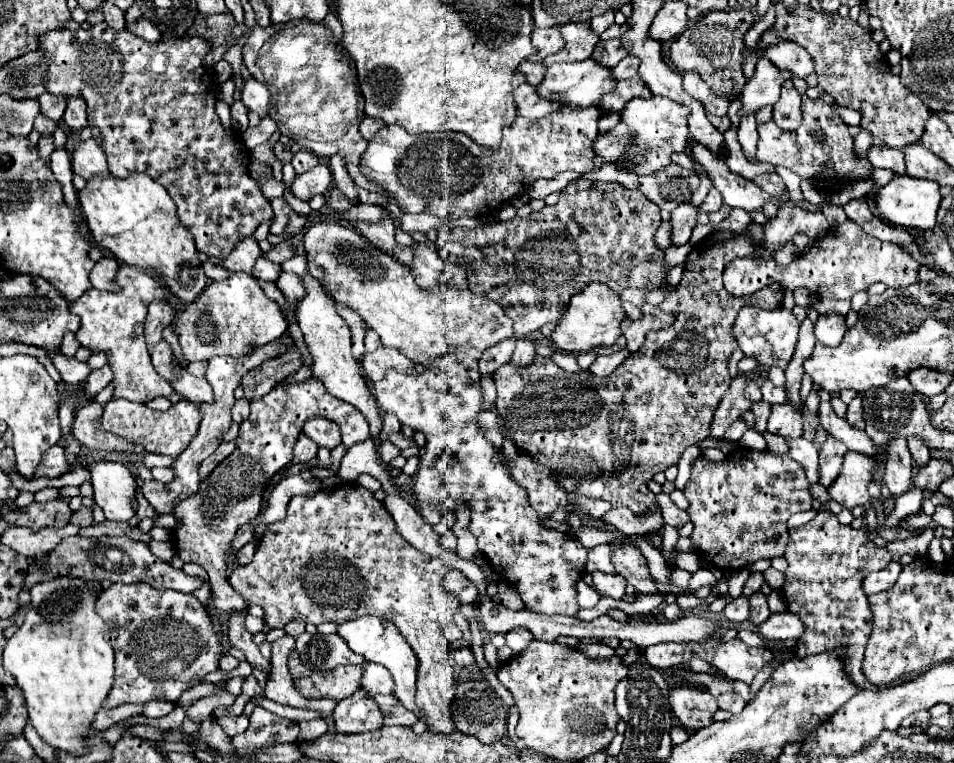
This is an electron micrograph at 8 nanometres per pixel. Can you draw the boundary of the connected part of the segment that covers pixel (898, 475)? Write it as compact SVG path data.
M895 438L887 446L887 462L885 462L885 474L883 480L891 492L893 498L905 494L911 486L913 476L913 464L911 454L907 452L905 438Z

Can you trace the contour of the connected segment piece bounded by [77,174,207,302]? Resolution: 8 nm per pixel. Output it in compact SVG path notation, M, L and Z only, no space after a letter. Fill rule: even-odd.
M147 174L127 178L93 176L77 194L89 232L101 248L129 266L139 266L165 276L167 286L183 302L195 300L207 286L207 276L197 258L193 236L179 224L175 204L167 190Z

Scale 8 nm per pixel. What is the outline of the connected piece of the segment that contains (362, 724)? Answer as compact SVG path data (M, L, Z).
M359 688L351 698L337 704L333 712L335 728L341 734L357 734L357 732L371 732L383 726L383 716L377 704L365 696Z

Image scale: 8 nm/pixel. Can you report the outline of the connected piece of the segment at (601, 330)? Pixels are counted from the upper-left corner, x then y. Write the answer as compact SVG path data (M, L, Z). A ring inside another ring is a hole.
M589 284L583 292L577 292L567 306L567 312L559 318L555 330L551 332L551 346L555 352L565 354L583 354L593 352L597 348L615 344L621 330L619 324L625 318L625 310L621 306L619 296L605 284Z

